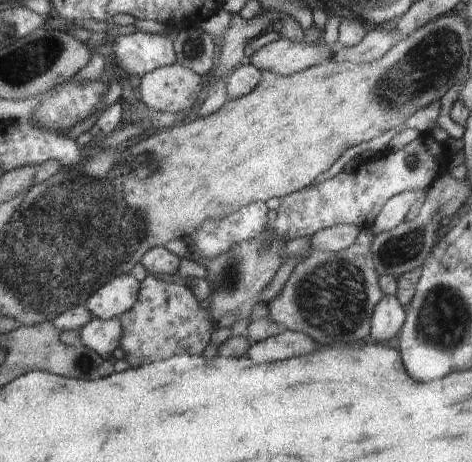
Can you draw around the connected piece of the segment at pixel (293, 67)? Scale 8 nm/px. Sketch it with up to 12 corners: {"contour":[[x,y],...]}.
{"contour":[[281,38],[246,61],[291,75],[331,59],[330,47]]}

